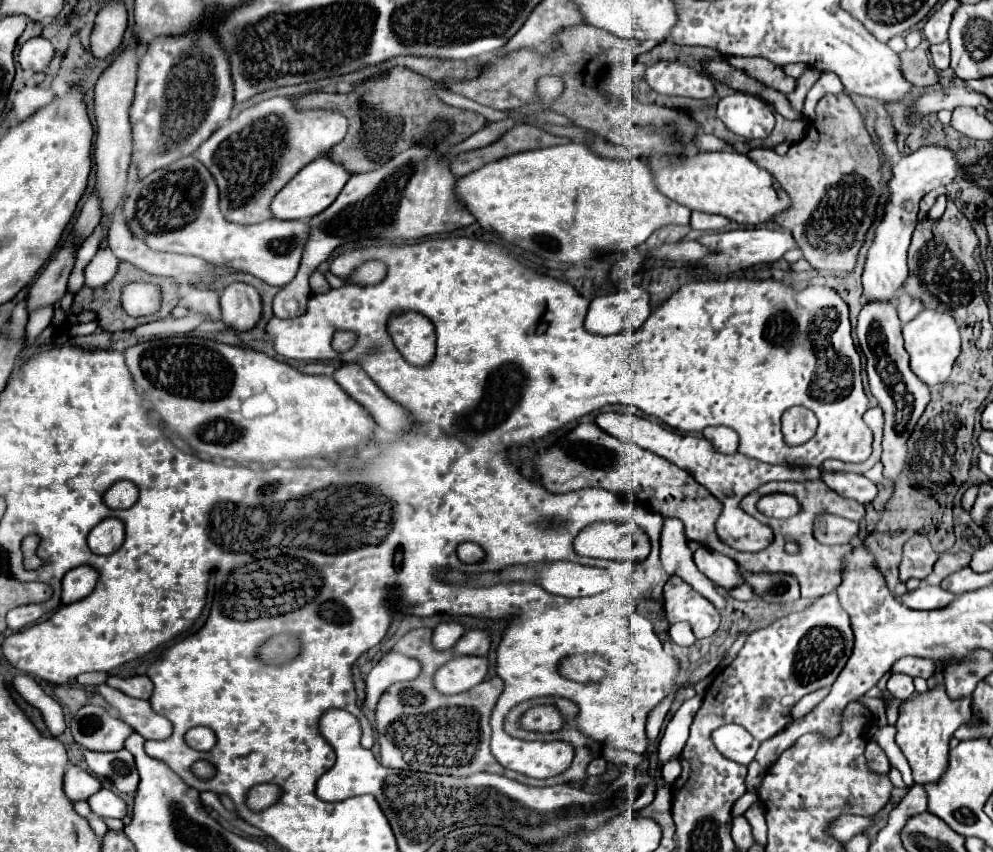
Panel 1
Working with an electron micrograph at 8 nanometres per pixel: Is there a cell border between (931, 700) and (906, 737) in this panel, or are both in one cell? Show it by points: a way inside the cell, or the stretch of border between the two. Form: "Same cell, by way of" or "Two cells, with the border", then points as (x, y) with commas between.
Same cell, by way of (915, 720)

